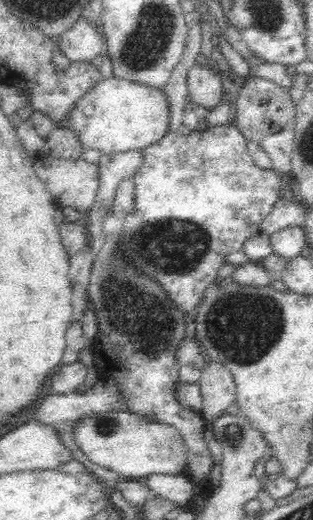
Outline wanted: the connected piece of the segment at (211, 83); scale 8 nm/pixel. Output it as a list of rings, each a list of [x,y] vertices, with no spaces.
[[[202,63],[191,69],[188,75],[191,105],[204,107],[208,112],[213,111],[224,97],[222,89],[223,83],[213,66]]]

